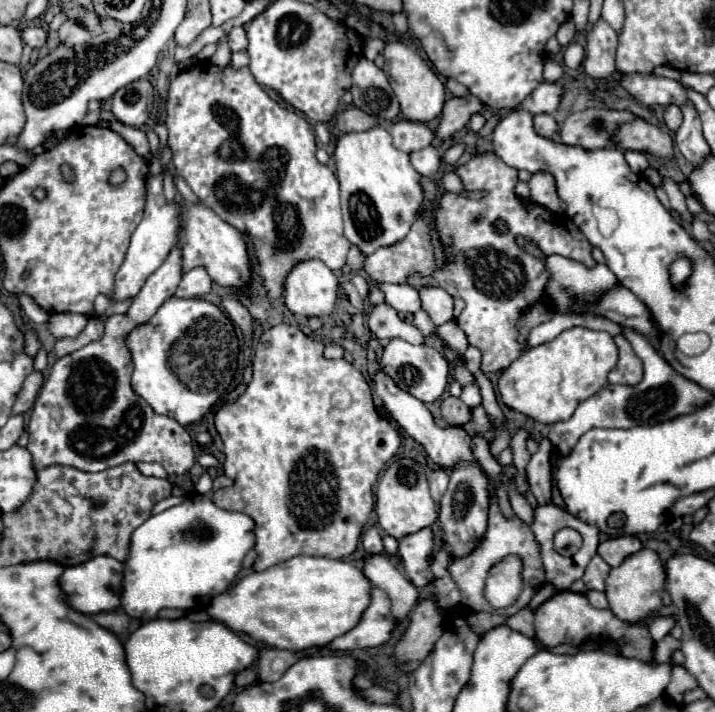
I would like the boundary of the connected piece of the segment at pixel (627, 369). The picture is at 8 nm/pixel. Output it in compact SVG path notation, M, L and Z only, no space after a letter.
M622 334L614 336L614 342L618 346L620 358L616 364L616 370L612 370L608 374L608 382L610 384L638 384L642 380L642 362L640 358L632 352L632 346L628 344L628 340Z

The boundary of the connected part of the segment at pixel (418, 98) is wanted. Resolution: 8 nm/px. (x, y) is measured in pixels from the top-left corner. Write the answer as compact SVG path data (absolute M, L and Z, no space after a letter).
M402 42L386 44L384 58L386 58L386 64L382 70L388 76L388 82L392 84L392 90L400 102L400 110L404 118L414 122L430 122L438 118L444 106L444 84L424 62L424 58L416 50L404 46Z

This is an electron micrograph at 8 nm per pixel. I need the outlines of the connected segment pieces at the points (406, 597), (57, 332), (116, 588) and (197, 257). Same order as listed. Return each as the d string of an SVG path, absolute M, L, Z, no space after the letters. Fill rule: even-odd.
M382 554L366 558L364 574L372 582L372 586L378 586L388 594L392 602L392 618L396 626L400 626L400 622L408 616L408 612L418 602L416 586L408 578L404 578Z
M50 314L48 328L54 338L76 338L88 324L88 316L80 314Z
M96 556L84 564L64 568L60 580L60 590L66 598L66 602L82 612L82 614L96 614L96 612L108 612L114 610L120 604L120 584L122 584L122 564L114 560L112 556Z
M194 204L184 214L184 272L204 266L210 278L222 288L234 288L246 294L252 282L252 264L246 248L244 236L232 228L228 222L220 220L216 212L212 212L204 204Z

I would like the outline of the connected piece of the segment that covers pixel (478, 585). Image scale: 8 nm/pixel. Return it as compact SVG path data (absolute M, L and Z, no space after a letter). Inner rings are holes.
M498 498L490 500L490 516L488 516L488 530L486 536L482 540L482 544L476 548L476 552L472 552L472 556L466 556L462 560L452 560L448 566L448 572L452 574L454 582L458 584L460 592L462 592L462 606L468 608L470 612L496 612L496 614L504 614L504 616L512 616L516 614L520 608L524 608L532 596L536 594L536 590L540 590L540 586L546 582L544 580L544 566L542 566L542 556L540 556L540 544L534 538L534 532L530 530L530 526L526 526L524 522L520 522L518 518L514 520L506 520L500 510L498 510ZM508 556L518 556L522 560L522 594L518 596L518 600L508 606L508 608L492 608L490 602L484 598L484 572L488 572L492 566L496 566L498 562L506 560Z

